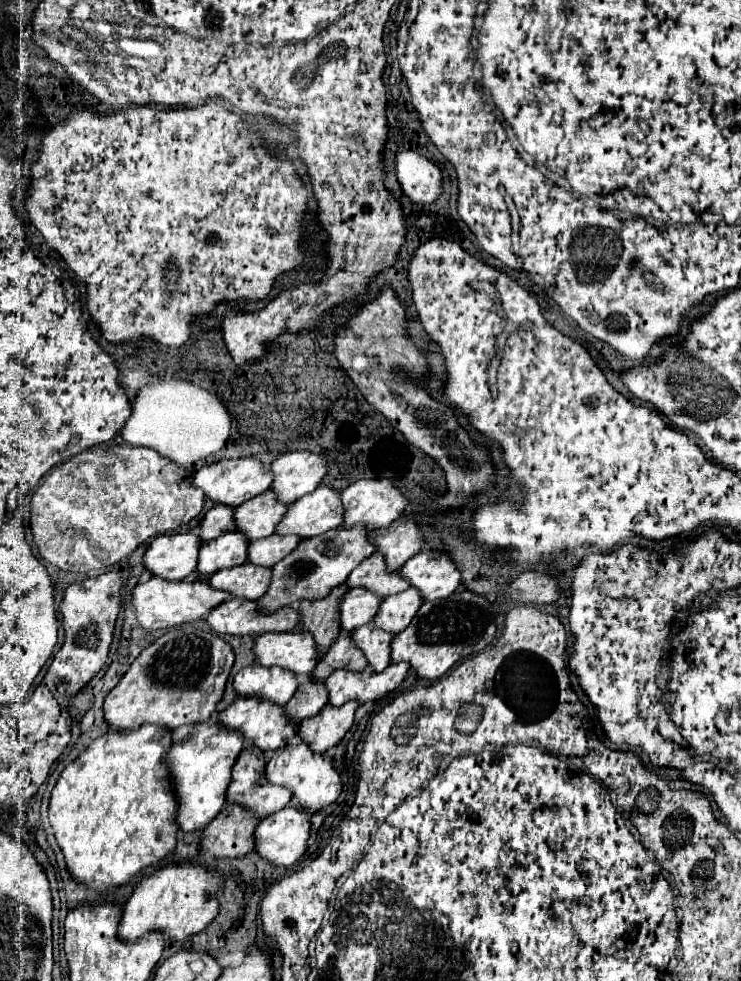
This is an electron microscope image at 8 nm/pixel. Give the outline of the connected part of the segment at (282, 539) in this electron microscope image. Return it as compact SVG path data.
M272 534L260 540L250 542L250 552L248 552L248 562L258 564L258 566L274 566L278 560L282 560L294 546L298 546L302 538L294 538L294 534Z

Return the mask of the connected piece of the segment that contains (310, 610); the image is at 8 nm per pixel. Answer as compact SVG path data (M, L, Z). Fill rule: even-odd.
M342 584L338 590L332 590L326 598L320 598L314 602L300 602L302 628L312 632L320 656L328 652L330 644L336 640L340 632L338 602L342 600L342 594L346 594L346 590L350 590L350 586Z

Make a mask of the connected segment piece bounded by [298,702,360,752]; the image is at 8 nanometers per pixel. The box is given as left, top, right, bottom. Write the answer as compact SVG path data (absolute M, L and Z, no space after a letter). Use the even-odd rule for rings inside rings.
M346 702L346 706L340 708L326 704L316 716L300 722L298 734L304 742L308 742L312 750L328 752L352 728L354 712L358 706L358 702Z

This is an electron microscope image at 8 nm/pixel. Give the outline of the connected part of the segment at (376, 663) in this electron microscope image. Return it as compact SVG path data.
M370 622L366 626L356 628L352 632L352 638L356 646L366 654L368 664L372 664L376 672L382 672L390 664L390 642L394 640L394 634L384 632Z

